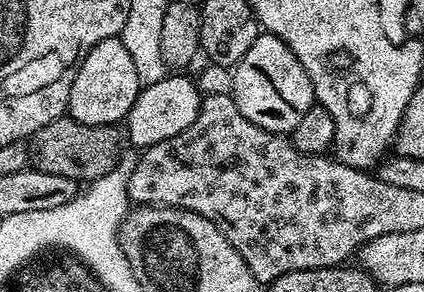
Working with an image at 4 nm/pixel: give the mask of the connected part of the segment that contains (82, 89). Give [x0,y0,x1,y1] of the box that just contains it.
[67,37,140,126]

